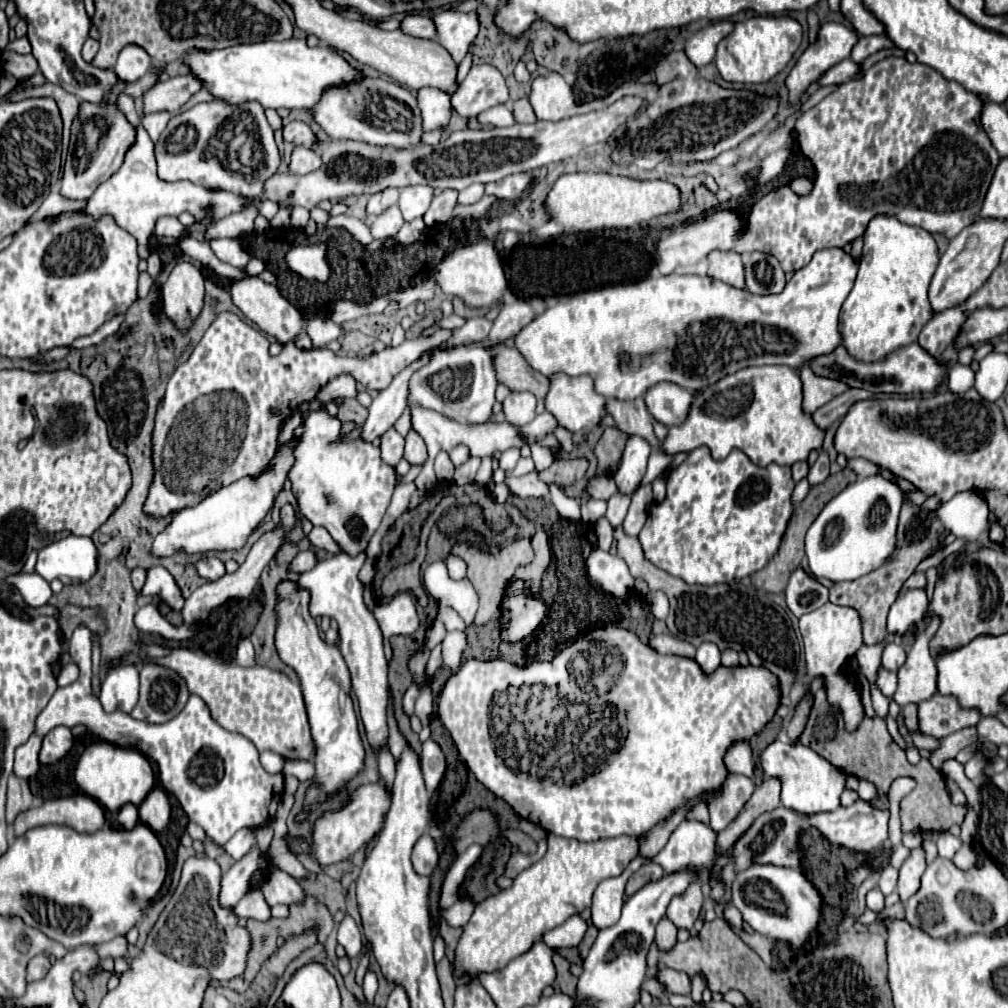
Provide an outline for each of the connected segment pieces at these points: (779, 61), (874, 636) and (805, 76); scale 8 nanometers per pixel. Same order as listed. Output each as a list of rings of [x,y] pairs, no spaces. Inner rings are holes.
[[[757,15],[735,23],[735,29],[717,45],[715,64],[721,77],[731,83],[767,83],[791,61],[801,43],[801,25],[787,15]]]
[[[905,503],[901,507],[899,527],[897,527],[897,537],[899,537],[897,555],[887,565],[881,565],[877,571],[867,573],[865,577],[859,577],[857,581],[841,581],[831,587],[831,595],[829,595],[831,603],[849,605],[859,611],[859,615],[863,619],[863,641],[867,645],[879,643],[887,635],[887,627],[885,627],[887,625],[887,611],[893,605],[893,601],[897,599],[897,593],[899,593],[903,581],[915,571],[917,561],[927,557],[945,535],[947,535],[947,531],[937,517],[933,517],[931,513],[923,511],[917,505]]]
[[[825,23],[819,29],[819,37],[815,45],[799,57],[797,65],[787,77],[787,89],[793,103],[799,101],[801,93],[815,83],[829,67],[849,57],[853,45],[859,41],[855,29],[849,29],[843,23]]]

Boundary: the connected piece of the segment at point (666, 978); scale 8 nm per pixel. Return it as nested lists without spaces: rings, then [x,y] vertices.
[[[661,967],[657,975],[667,985],[669,993],[681,993],[681,995],[691,993],[691,979],[687,973],[681,973],[681,971],[675,971],[669,967]]]

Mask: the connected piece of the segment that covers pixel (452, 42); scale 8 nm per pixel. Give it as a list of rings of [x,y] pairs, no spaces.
[[[445,9],[431,15],[437,25],[439,43],[449,51],[455,63],[467,55],[471,41],[479,33],[479,21],[475,13],[459,13],[453,9]]]

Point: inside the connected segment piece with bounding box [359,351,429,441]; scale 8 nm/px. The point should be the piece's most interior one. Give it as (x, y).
(387, 407)

